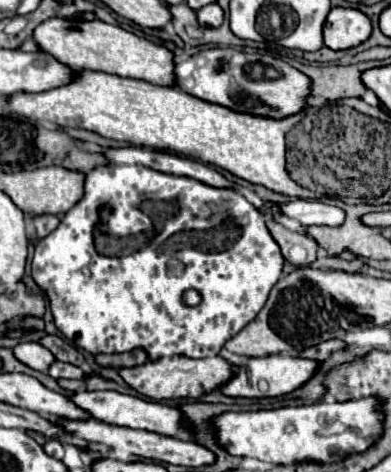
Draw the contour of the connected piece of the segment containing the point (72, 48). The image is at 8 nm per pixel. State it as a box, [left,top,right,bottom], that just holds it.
[32,18,176,86]

